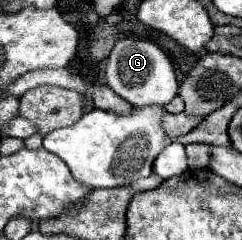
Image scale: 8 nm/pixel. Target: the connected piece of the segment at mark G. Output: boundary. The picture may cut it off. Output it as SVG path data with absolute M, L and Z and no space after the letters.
M119 39L107 59L107 85L133 107L161 105L165 107L177 95L177 79L169 57L145 39Z

